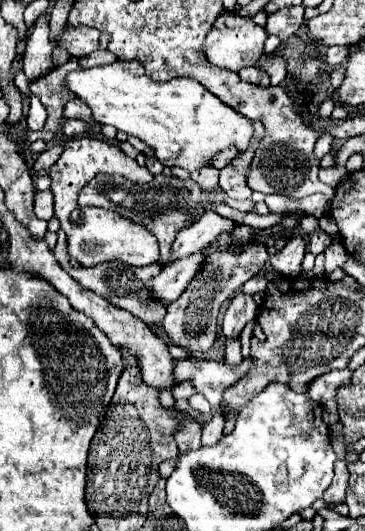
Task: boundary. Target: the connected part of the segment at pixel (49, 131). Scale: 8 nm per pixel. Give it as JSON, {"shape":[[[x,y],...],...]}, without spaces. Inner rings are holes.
{"shape":[[[69,58],[63,66],[57,66],[53,70],[49,70],[45,76],[39,76],[37,80],[29,82],[29,90],[31,94],[37,94],[41,104],[47,108],[47,122],[41,130],[31,130],[31,128],[23,128],[25,130],[25,138],[23,142],[35,142],[35,140],[45,140],[51,142],[53,136],[57,134],[57,130],[61,128],[65,116],[63,116],[63,108],[69,100],[73,100],[75,96],[71,96],[71,92],[67,92],[67,88],[63,88],[63,78],[73,72],[73,70],[81,70],[79,58]]]}

